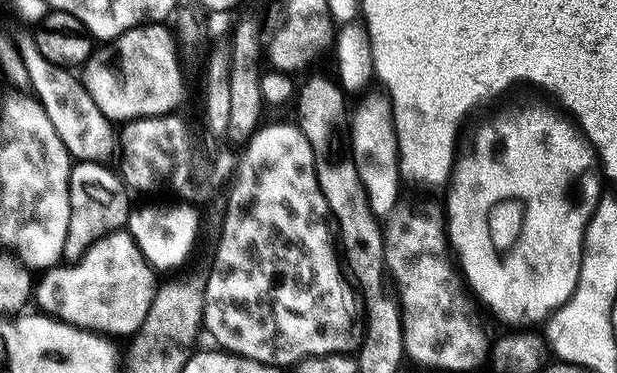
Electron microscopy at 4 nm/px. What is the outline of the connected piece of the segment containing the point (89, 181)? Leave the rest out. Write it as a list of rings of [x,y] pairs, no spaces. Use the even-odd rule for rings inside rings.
[[[75,162],[70,168],[70,216],[68,237],[62,250],[63,260],[80,259],[96,241],[127,226],[132,210],[131,192],[117,170],[110,168],[109,171],[106,167],[105,162]]]

